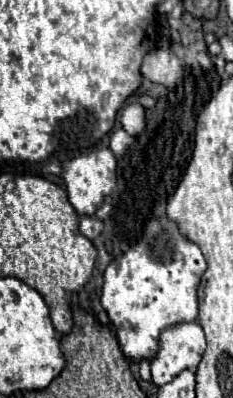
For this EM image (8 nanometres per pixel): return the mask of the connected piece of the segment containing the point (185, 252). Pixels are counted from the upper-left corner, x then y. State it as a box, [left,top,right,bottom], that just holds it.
[101,216,207,362]

